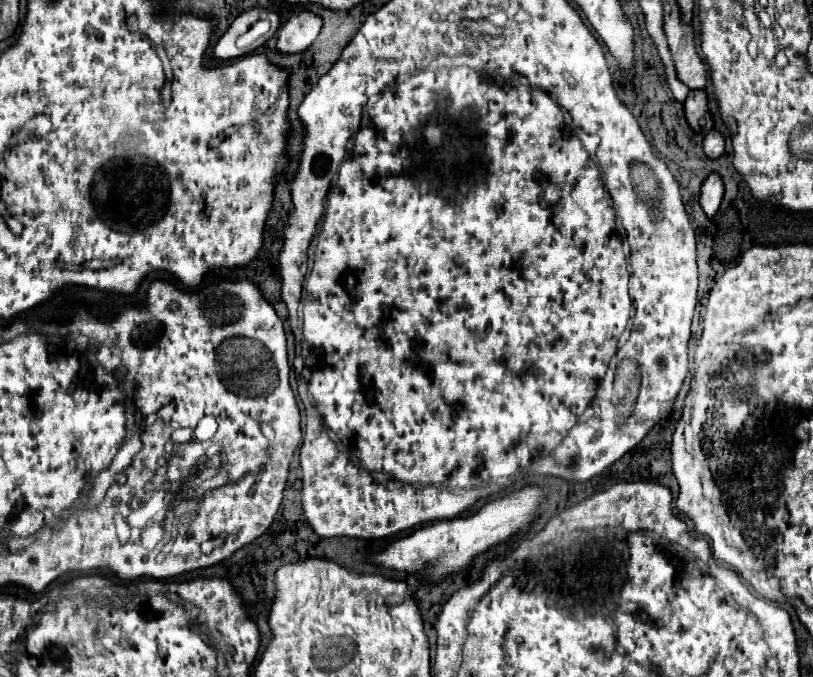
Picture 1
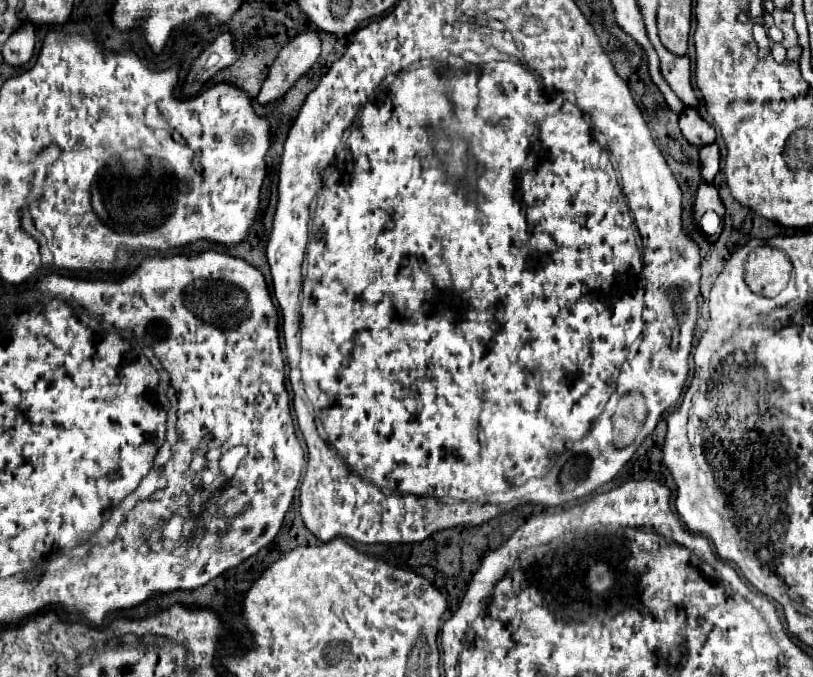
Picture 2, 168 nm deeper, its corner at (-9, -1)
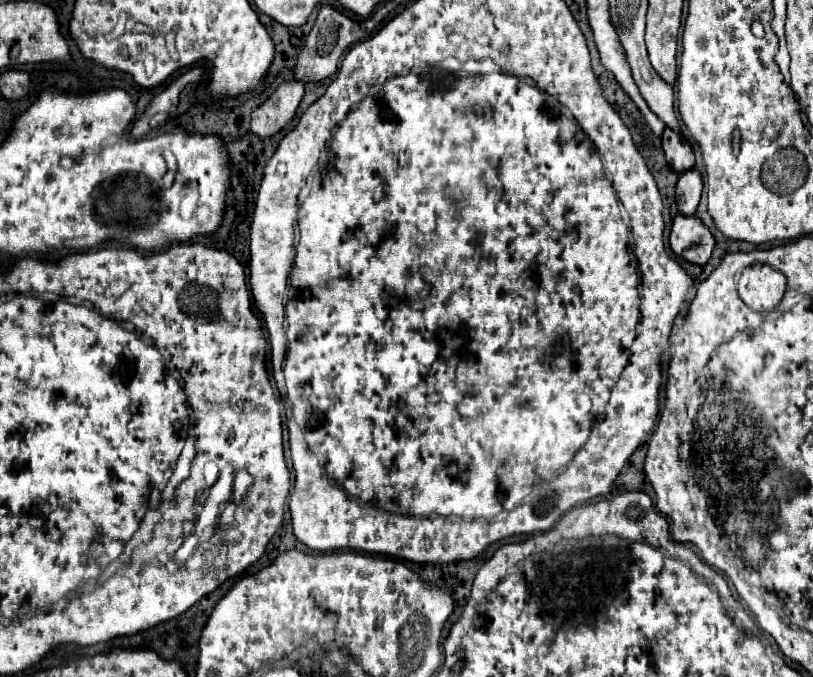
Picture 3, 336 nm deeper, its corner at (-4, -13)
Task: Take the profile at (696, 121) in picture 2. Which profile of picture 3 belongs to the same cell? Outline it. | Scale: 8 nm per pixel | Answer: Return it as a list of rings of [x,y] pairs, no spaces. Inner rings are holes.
[[[665,128],[663,136],[661,136],[661,142],[663,142],[665,158],[667,158],[669,166],[673,168],[673,172],[683,174],[683,172],[693,168],[695,154],[693,154],[689,142],[679,132],[673,132],[671,128]]]

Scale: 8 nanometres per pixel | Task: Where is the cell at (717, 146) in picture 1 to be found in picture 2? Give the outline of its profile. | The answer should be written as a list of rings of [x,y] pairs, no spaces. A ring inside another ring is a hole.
[[[718,144],[702,146],[700,162],[702,162],[702,178],[704,178],[704,182],[712,182],[712,178],[720,170],[720,148],[718,148]]]

